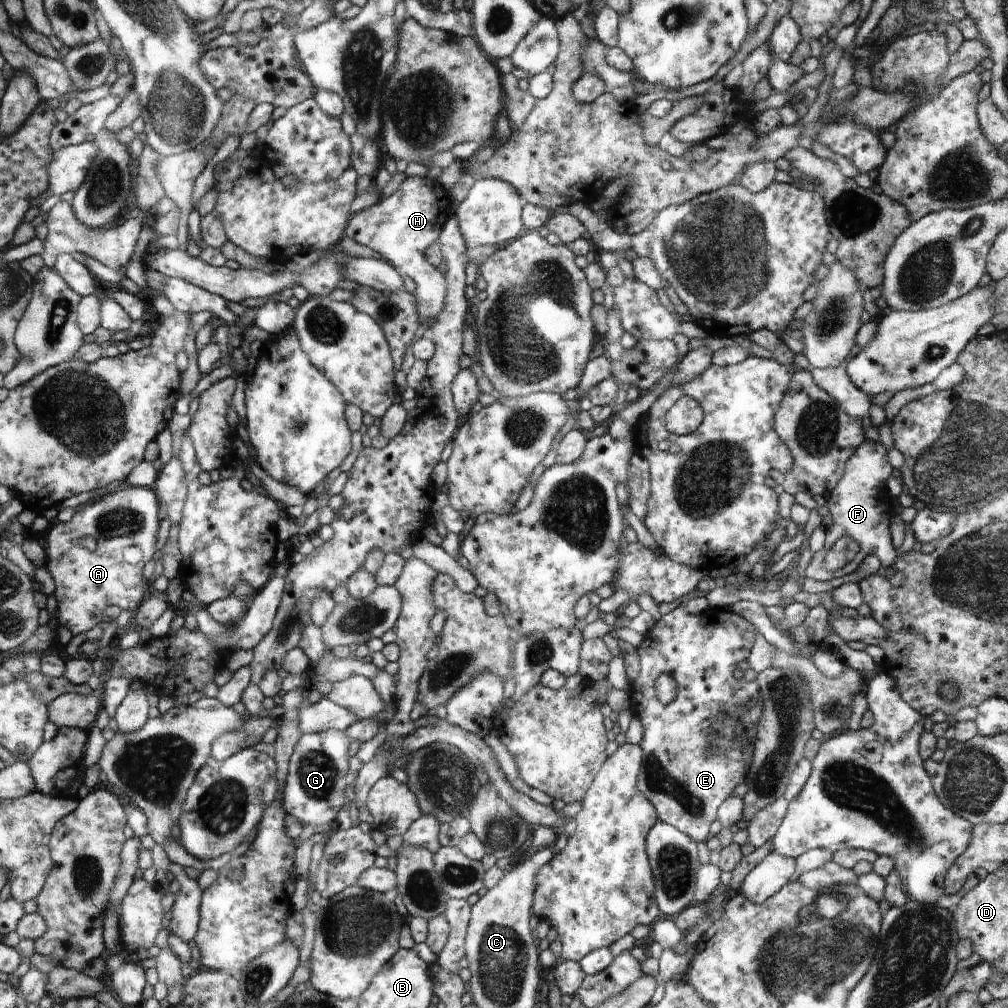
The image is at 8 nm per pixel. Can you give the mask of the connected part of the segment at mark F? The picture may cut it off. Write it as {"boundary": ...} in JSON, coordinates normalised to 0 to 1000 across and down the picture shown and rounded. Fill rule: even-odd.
{"boundary":[[[863,436],[853,440],[847,450],[839,457],[835,474],[827,486],[819,493],[825,520],[819,525],[818,539],[814,546],[809,548],[806,557],[799,566],[799,571],[806,575],[819,576],[839,569],[845,569],[851,563],[858,552],[867,550],[873,555],[874,562],[885,566],[885,562],[892,553],[887,544],[882,520],[888,509],[890,494],[883,492],[879,484],[879,475],[885,470],[885,463],[881,458],[880,446],[873,438]],[[836,532],[847,535],[852,540],[848,554],[829,567],[820,566],[815,563],[819,548]]]}

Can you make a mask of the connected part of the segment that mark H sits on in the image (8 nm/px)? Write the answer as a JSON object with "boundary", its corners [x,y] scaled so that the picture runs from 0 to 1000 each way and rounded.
{"boundary":[[[403,176],[397,183],[395,188],[385,196],[379,198],[375,203],[367,203],[361,208],[352,211],[347,216],[343,225],[343,234],[358,243],[364,244],[369,248],[379,252],[399,274],[407,274],[413,281],[412,294],[413,306],[416,315],[417,326],[421,324],[421,330],[424,330],[438,309],[441,309],[442,295],[444,294],[443,278],[441,271],[426,261],[423,256],[425,246],[433,241],[433,236],[438,234],[437,228],[439,228],[440,220],[448,214],[448,198],[440,185],[433,178],[426,176]]]}

